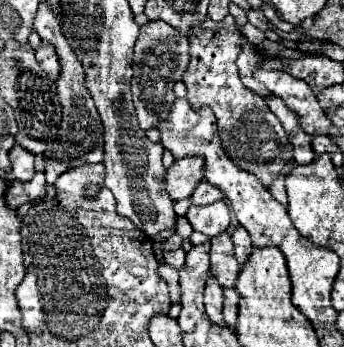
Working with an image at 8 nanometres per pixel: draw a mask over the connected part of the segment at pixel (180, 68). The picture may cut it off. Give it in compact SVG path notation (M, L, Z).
M162 20L146 22L144 26L140 26L140 36L134 46L132 68L134 68L132 94L138 122L142 130L148 130L168 116L168 110L176 100L174 82L180 80L184 70L188 68L188 38Z

